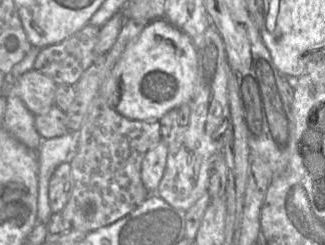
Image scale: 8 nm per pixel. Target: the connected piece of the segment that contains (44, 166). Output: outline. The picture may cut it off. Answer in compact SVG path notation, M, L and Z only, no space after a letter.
M69 132L59 137L41 140L38 152L38 222L47 225L52 214L49 202L49 182L55 169L62 163L69 161L76 151L77 133Z

